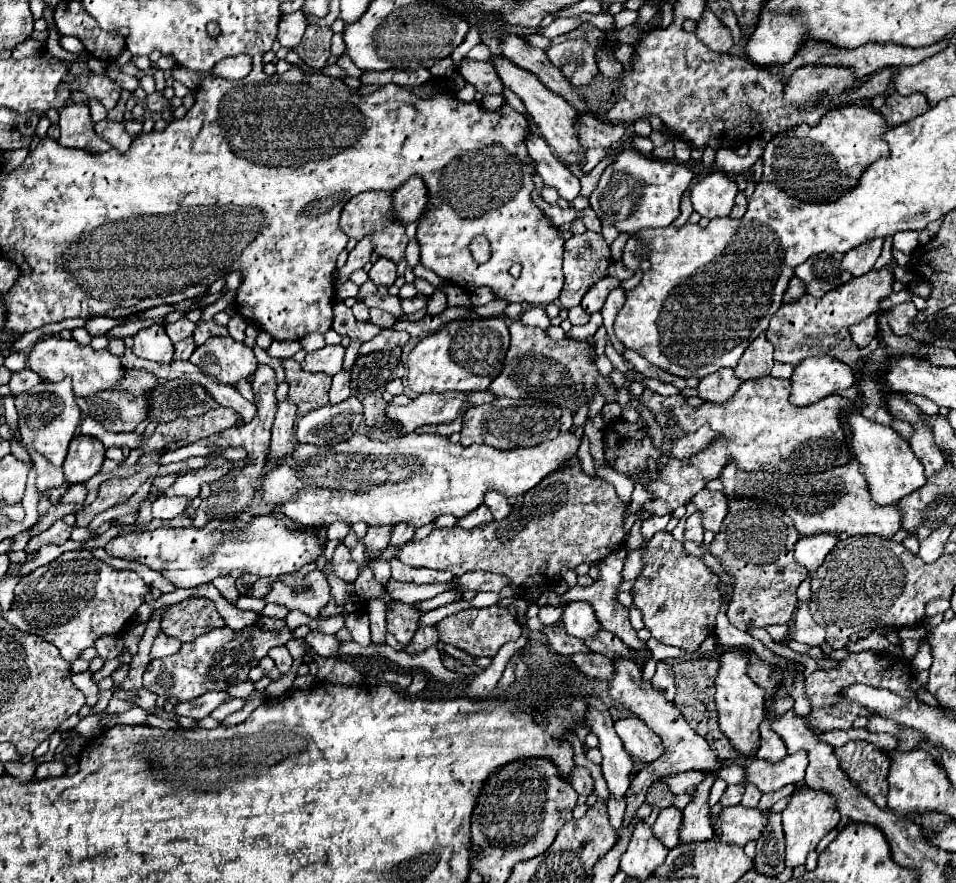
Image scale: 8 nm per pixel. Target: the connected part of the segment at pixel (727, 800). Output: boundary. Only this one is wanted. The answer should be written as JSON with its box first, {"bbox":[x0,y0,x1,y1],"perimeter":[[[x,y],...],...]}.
{"bbox":[719,783,745,809],"perimeter":[[[739,783],[739,785],[729,785],[727,791],[723,793],[723,797],[719,799],[721,803],[721,809],[729,807],[729,805],[739,805],[741,803],[741,797],[743,797],[743,791],[745,791],[745,785]]]}

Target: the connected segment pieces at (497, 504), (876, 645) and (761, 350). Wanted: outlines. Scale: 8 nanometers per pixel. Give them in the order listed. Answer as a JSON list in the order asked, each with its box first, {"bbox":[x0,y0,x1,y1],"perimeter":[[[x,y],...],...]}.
[{"bbox":[485,491,511,517],"perimeter":[[[489,491],[485,495],[485,505],[491,509],[493,517],[507,517],[511,513],[511,503],[505,495],[497,493],[497,491]]]},{"bbox":[844,631,893,653],"perimeter":[[[871,631],[871,635],[869,637],[865,637],[865,639],[859,639],[857,643],[847,643],[844,647],[851,653],[858,653],[861,651],[888,651],[889,649],[893,649],[891,644],[885,638],[885,636],[877,631]]]},{"bbox":[735,333,773,381],"perimeter":[[[761,333],[743,353],[739,365],[735,367],[735,373],[743,381],[761,379],[771,373],[771,367],[773,367],[773,345],[765,339],[765,333]]]}]

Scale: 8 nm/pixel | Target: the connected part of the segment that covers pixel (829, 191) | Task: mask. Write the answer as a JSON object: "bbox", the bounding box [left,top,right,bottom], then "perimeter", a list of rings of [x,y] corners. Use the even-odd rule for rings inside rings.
{"bbox":[763,105,889,201],"perimeter":[[[845,105],[841,109],[831,109],[827,117],[821,117],[821,121],[815,127],[799,125],[797,129],[789,129],[785,133],[777,133],[763,151],[763,179],[765,183],[779,185],[787,195],[801,199],[801,201],[835,201],[839,199],[847,189],[855,187],[865,167],[869,167],[879,157],[889,157],[889,145],[881,139],[881,135],[887,131],[885,119],[871,111],[869,107],[861,105]]]}

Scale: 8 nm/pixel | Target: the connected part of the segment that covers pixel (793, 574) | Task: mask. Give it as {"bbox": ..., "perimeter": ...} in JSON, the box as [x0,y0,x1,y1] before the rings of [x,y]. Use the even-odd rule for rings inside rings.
{"bbox":[709,499,807,631],"perimeter":[[[755,499],[729,501],[729,513],[709,551],[735,581],[733,605],[729,605],[727,617],[733,625],[741,625],[737,629],[749,631],[755,627],[783,625],[793,617],[797,609],[797,587],[807,579],[807,569],[793,557],[797,539],[799,533],[793,519],[781,507]]]}

